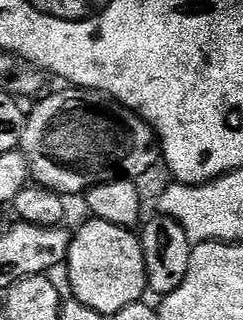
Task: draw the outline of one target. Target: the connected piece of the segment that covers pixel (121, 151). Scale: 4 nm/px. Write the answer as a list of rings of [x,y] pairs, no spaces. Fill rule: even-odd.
[[[63,88],[60,94],[48,93],[38,99],[39,106],[29,110],[27,123],[23,125],[23,135],[19,141],[19,149],[23,151],[27,161],[28,175],[34,185],[44,186],[54,194],[70,196],[82,195],[94,186],[105,185],[119,179],[136,179],[150,175],[151,170],[161,158],[159,143],[154,130],[148,122],[137,114],[116,105],[114,101],[89,90]]]

